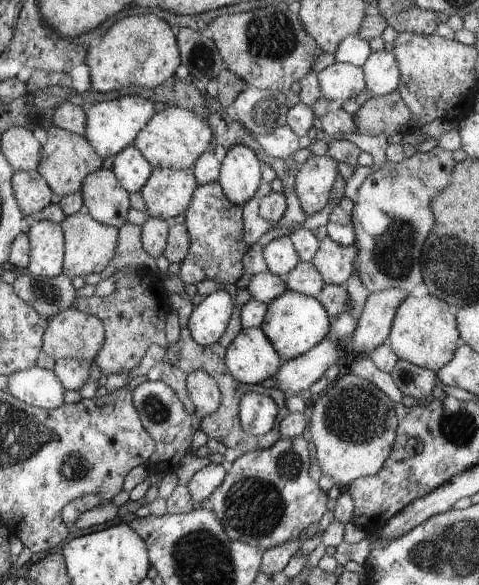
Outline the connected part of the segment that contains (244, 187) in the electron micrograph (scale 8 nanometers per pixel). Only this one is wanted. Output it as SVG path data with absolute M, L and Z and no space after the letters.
M233 144L226 151L226 156L221 164L221 177L218 178L218 182L222 184L223 191L234 204L243 206L246 201L249 201L255 195L255 191L261 183L261 170L262 165L253 150L243 144Z

